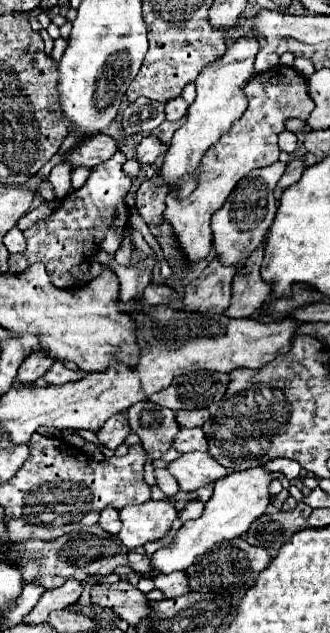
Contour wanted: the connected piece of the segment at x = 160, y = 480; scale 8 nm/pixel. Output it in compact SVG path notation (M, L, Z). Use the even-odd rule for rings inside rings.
M155 469L155 481L157 481L157 485L161 487L161 491L163 491L167 497L171 497L171 495L175 495L175 493L179 491L177 481L175 481L173 475L169 475L165 469Z

